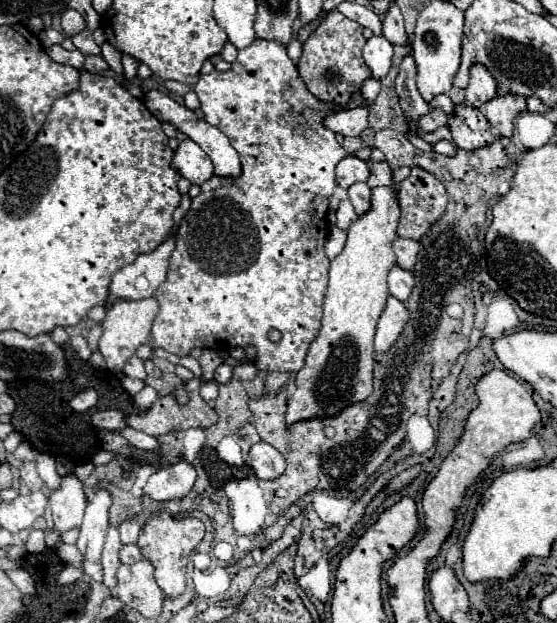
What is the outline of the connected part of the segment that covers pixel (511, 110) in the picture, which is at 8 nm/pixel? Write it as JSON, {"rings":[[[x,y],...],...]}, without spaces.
{"rings":[[[506,94],[506,96],[496,96],[482,104],[480,108],[488,122],[492,124],[494,132],[500,136],[512,136],[512,122],[516,114],[526,110],[526,98],[520,94]]]}

